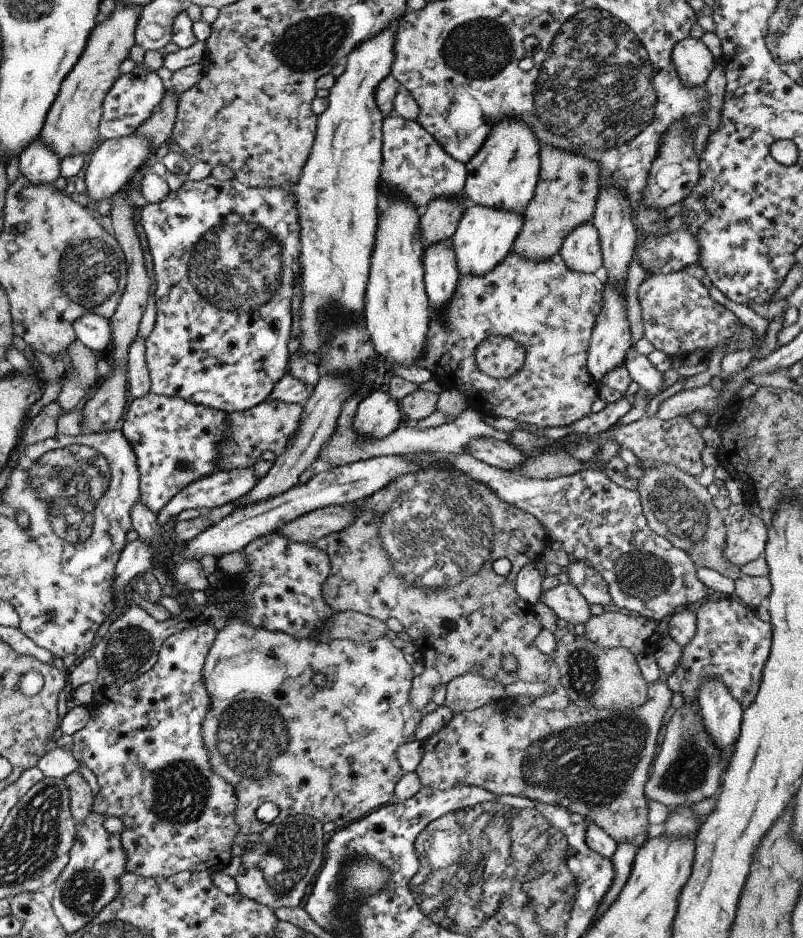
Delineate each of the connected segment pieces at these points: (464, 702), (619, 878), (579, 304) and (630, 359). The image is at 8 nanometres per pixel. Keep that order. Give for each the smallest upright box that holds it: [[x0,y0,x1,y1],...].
[[444,672,507,715],[593,843,637,922],[415,251,603,429],[622,345,664,401]]

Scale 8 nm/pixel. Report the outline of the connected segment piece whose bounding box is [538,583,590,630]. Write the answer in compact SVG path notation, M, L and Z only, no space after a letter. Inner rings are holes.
M559 584L551 590L541 592L538 598L559 619L569 625L574 625L576 630L590 618L589 605L573 584Z

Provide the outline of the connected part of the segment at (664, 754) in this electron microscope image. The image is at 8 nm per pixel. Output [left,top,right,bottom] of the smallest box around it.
[644,702,725,808]

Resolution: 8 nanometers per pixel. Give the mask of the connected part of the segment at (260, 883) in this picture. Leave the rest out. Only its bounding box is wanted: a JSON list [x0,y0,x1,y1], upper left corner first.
[233,816,324,910]

